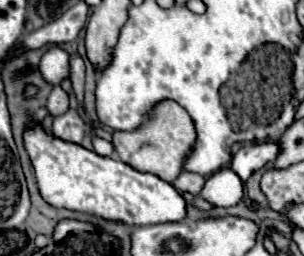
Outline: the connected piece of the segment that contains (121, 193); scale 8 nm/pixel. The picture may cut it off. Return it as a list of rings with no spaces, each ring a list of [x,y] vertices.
[[[30,126],[24,132],[24,144],[36,172],[40,194],[56,208],[68,208],[128,226],[182,222],[186,218],[184,196],[154,174],[134,170],[122,160],[98,156],[78,144],[58,140],[46,134],[42,126]]]

